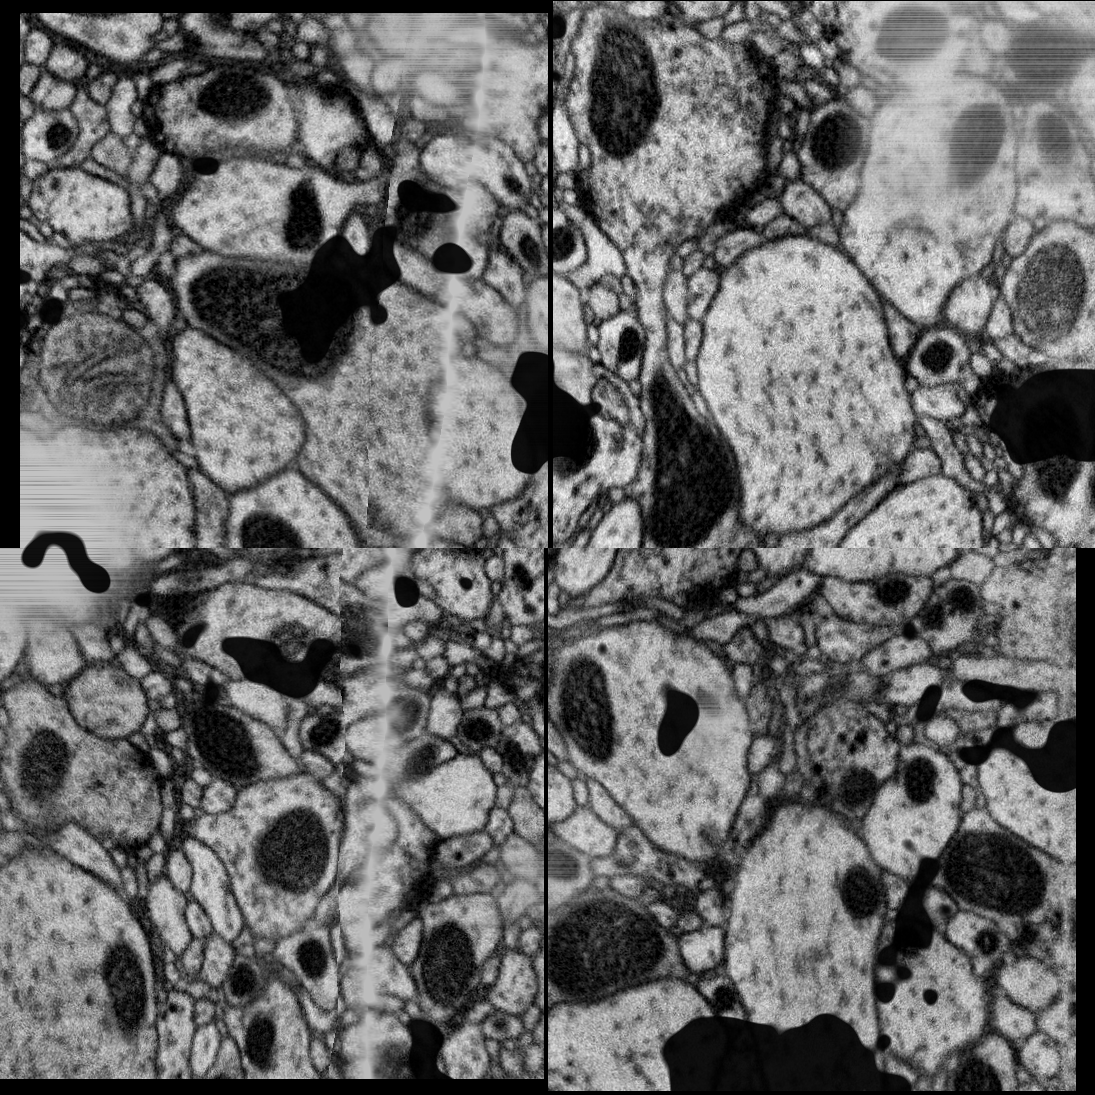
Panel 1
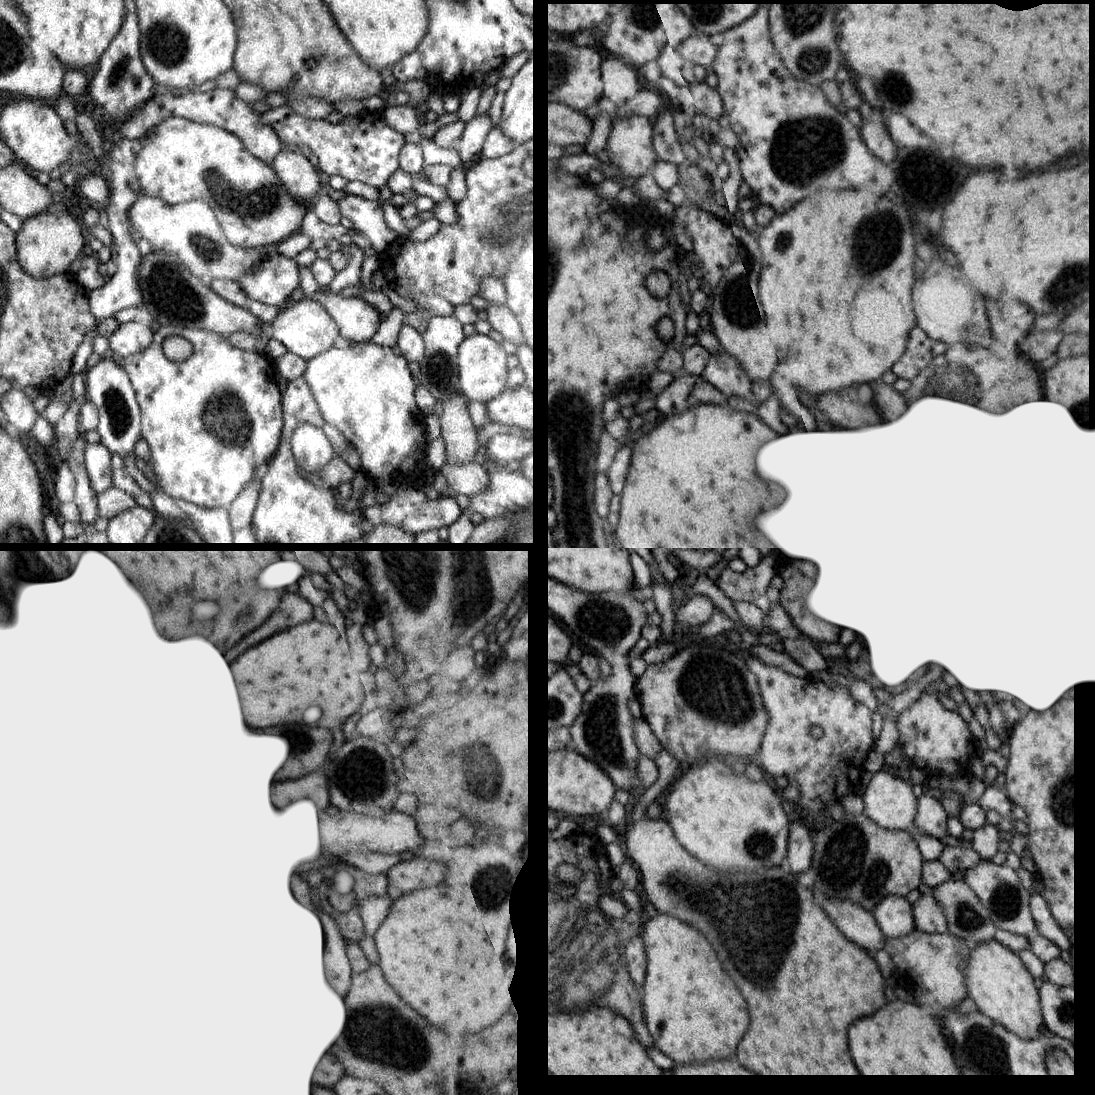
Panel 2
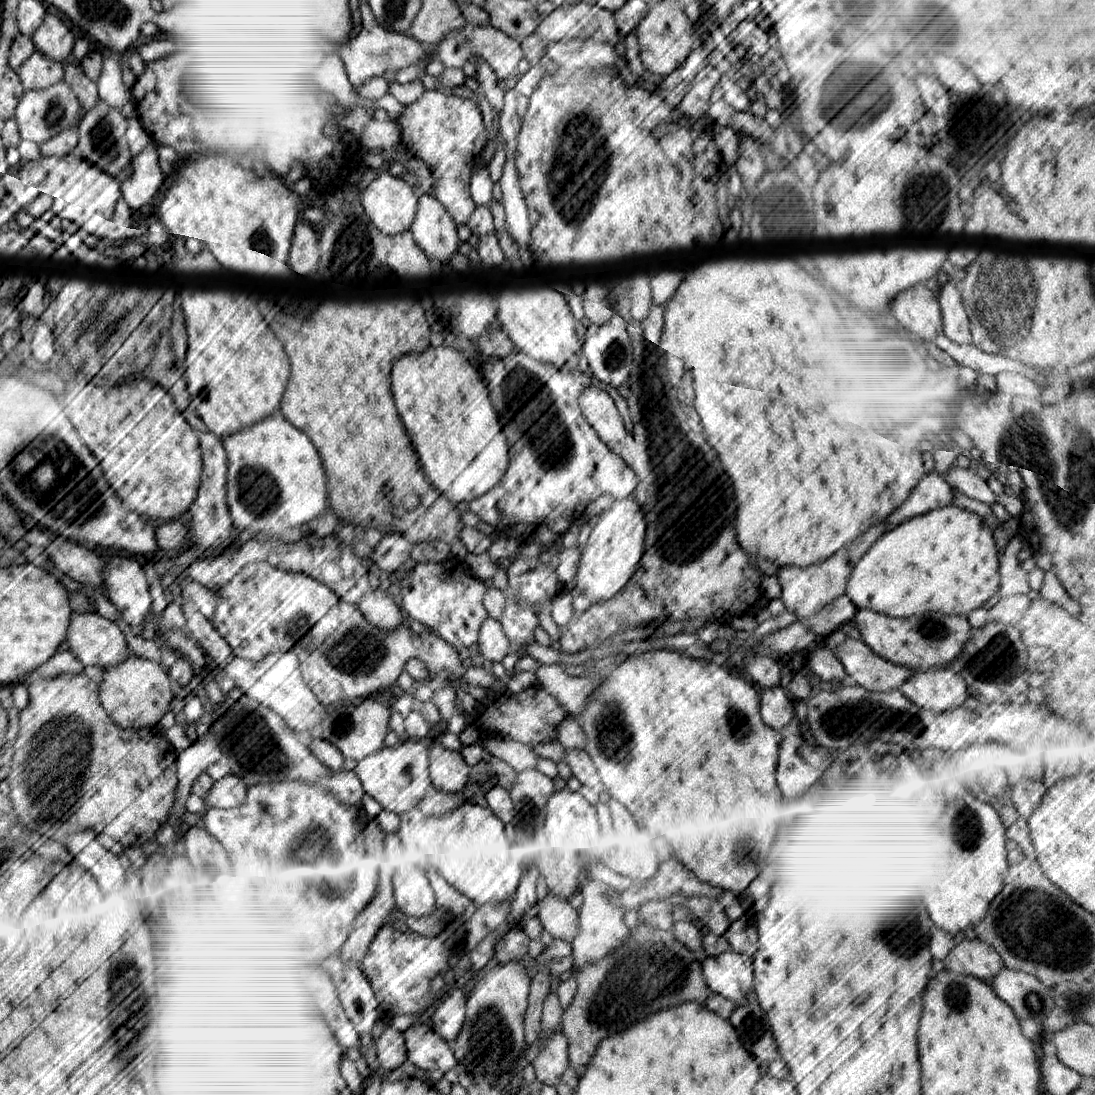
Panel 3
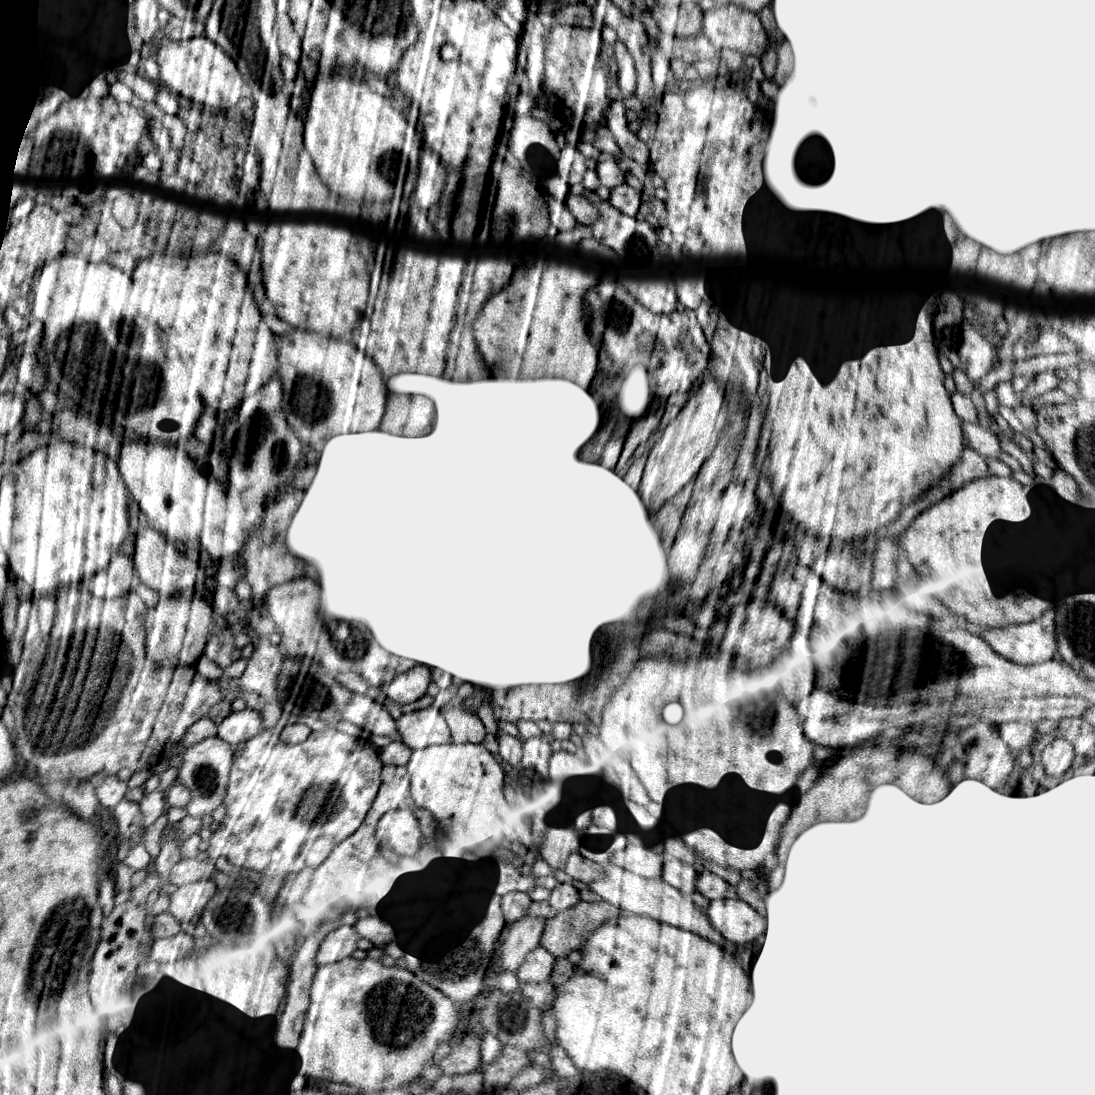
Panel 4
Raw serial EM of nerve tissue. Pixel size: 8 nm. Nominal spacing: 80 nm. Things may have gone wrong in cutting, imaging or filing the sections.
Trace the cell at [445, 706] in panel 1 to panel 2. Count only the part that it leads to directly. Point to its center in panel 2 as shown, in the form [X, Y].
[358, 323]

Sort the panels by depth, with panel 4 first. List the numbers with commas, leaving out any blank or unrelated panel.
4, 2, 3, 1

